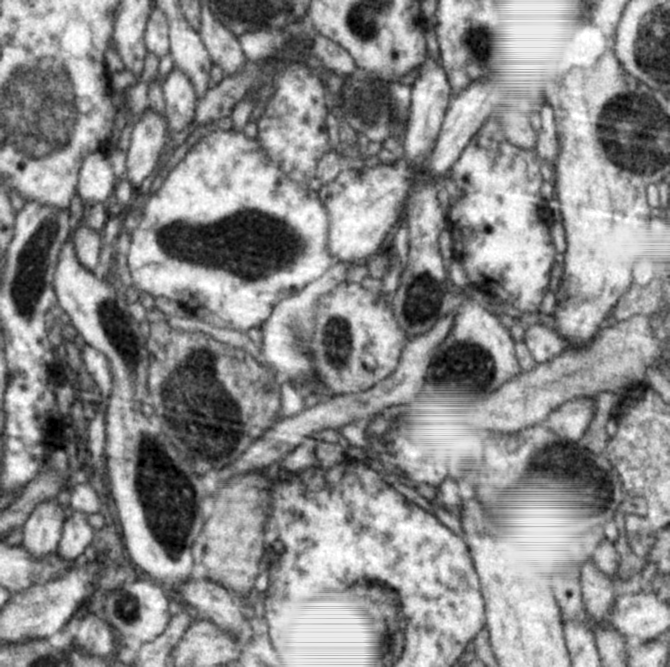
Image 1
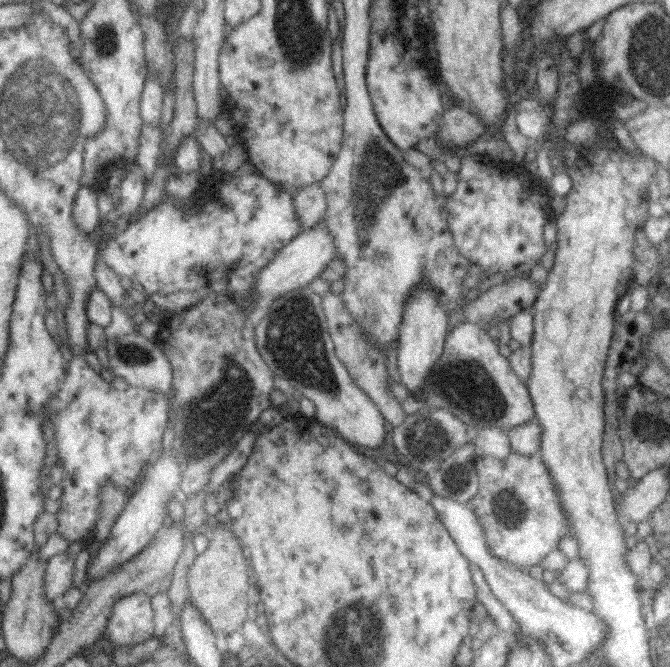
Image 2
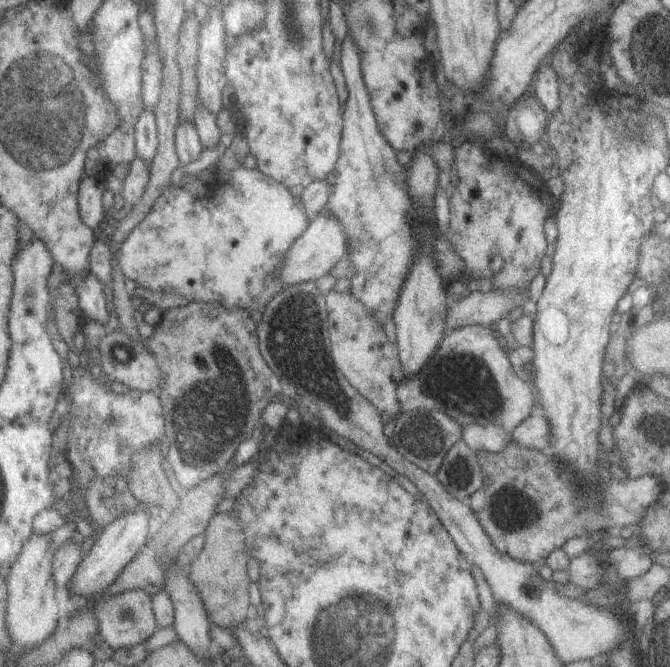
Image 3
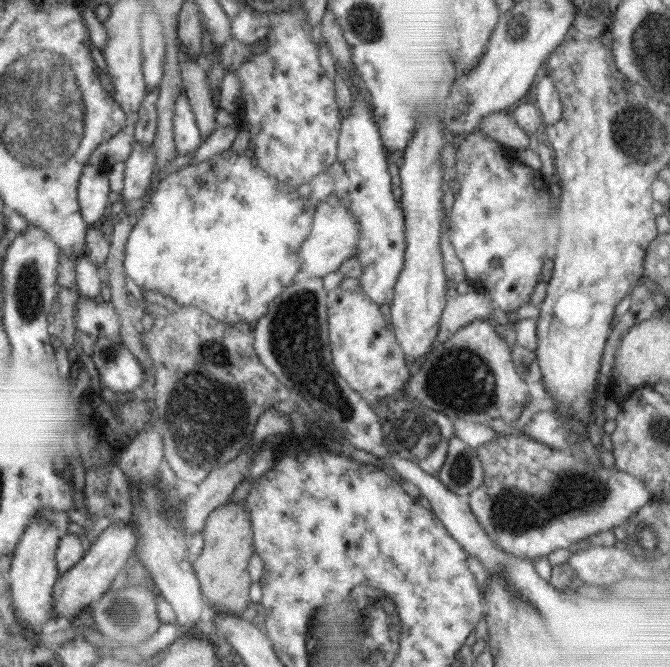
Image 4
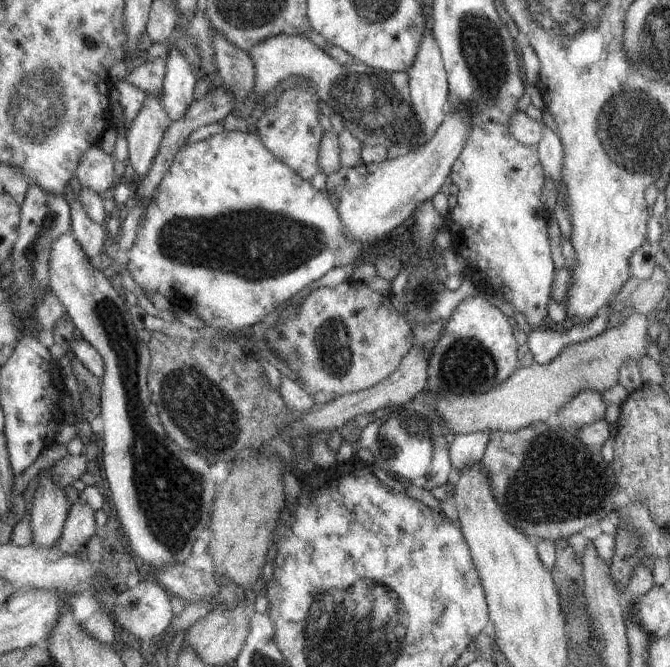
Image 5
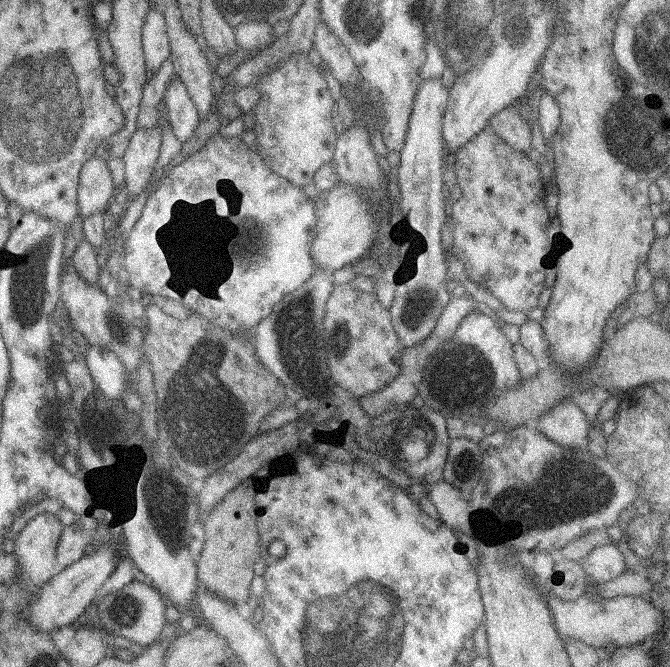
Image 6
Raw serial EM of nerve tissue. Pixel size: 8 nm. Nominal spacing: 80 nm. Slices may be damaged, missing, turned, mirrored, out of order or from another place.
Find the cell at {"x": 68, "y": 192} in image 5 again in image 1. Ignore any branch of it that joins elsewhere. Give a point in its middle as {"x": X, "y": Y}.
{"x": 87, "y": 242}

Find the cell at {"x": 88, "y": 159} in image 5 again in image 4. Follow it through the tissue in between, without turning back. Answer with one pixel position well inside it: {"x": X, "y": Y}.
{"x": 93, "y": 186}

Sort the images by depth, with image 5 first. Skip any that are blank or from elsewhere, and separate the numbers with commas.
5, 1, 6, 4, 3, 2

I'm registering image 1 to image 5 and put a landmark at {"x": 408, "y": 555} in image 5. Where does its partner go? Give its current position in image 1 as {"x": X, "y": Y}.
{"x": 408, "y": 555}

